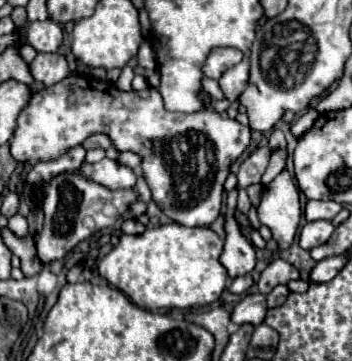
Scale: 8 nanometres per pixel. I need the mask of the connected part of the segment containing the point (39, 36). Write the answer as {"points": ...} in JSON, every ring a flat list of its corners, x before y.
{"points":[[51,19,35,21,27,27,27,43,35,47,39,53,55,53,63,41,63,31]]}

